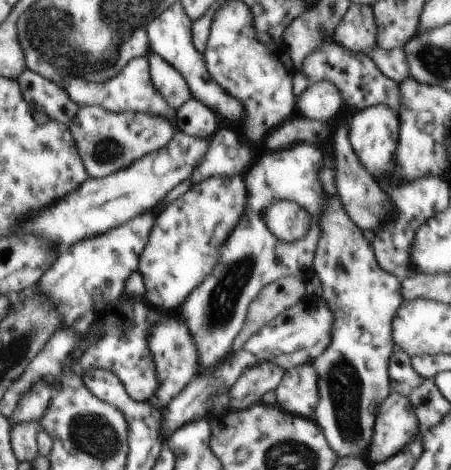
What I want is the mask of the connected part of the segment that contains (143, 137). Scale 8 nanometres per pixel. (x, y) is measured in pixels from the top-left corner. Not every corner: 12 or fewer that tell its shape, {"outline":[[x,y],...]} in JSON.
{"outline":[[81,107],[70,125],[90,176],[158,151],[175,124]]}

